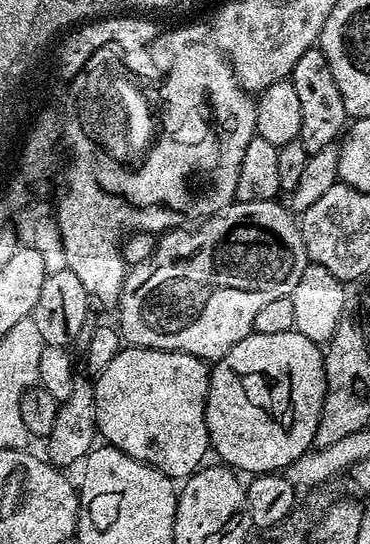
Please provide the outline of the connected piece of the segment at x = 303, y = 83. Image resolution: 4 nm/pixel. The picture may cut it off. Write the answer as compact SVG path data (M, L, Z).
M317 46L308 48L304 57L296 61L289 80L300 100L298 139L304 145L304 149L313 153L331 146L347 130L348 116L344 109L344 97L340 97L340 89L336 85L336 77L332 77L328 57L324 57L324 53Z

